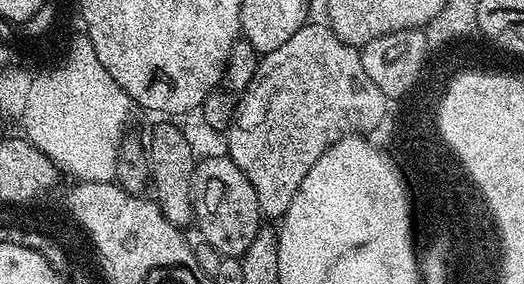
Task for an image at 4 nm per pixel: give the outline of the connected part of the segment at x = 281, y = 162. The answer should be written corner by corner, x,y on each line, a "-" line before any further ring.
305,23
298,31
294,31
294,35
290,35
290,39
286,39
286,43
282,43
282,47
278,47
278,51
270,51
261,56
258,71
254,71
254,79
250,79
250,87
246,87
246,91
240,96
236,113
226,130
229,137
227,156
238,165
239,170
246,175
251,186
254,187
258,207
265,218
283,218
284,212
288,210
294,199
294,195
298,195
298,187
302,187
302,179
306,179
306,171
310,171
310,167
314,167
314,163
318,163
318,159
322,159
324,152
334,143
338,143
344,137
362,135
367,127
375,125
376,121
380,120
380,115
384,110
384,102
381,101
378,86
371,81
370,75
366,75
366,70
362,67
360,49
355,45
348,45
342,39
338,39
338,35
327,24
312,24

